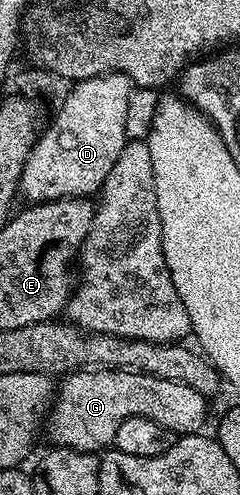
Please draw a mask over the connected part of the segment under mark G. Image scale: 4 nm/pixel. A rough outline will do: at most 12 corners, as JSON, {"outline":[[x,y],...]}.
{"outline":[[127,368],[65,375],[47,413],[56,446],[95,452],[126,418],[196,434],[198,390]]}

